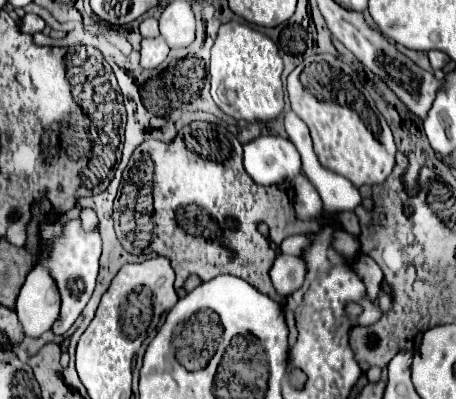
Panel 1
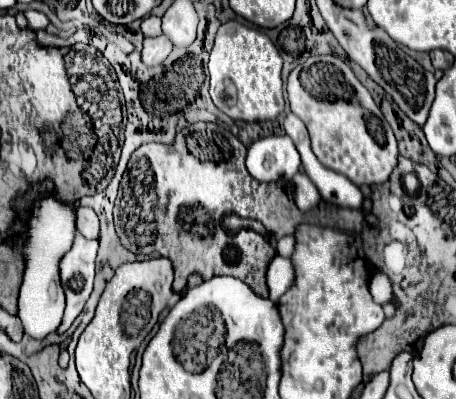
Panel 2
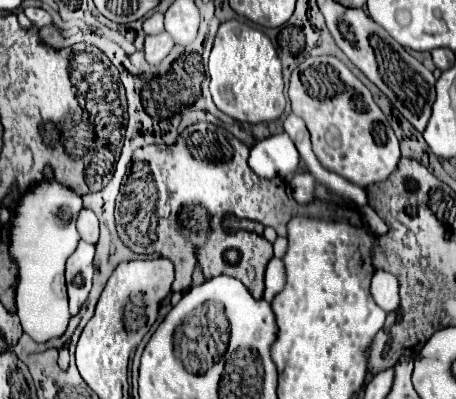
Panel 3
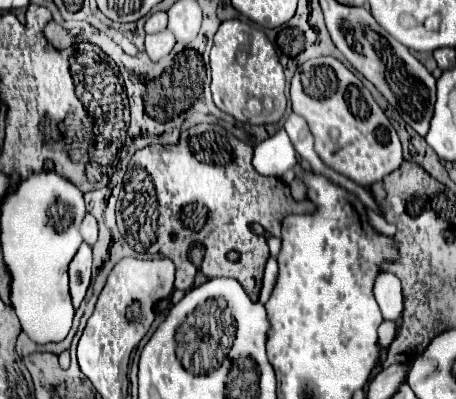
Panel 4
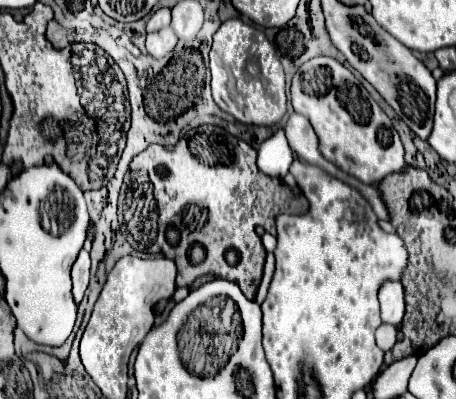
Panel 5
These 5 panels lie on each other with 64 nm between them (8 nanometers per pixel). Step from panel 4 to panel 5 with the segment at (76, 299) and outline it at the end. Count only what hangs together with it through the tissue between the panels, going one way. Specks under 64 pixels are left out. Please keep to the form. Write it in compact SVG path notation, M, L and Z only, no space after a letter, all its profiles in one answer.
M82 250L72 266L72 282L74 282L74 288L72 288L72 294L74 294L74 300L76 304L80 304L86 288L88 288L88 276L90 276L90 256L86 250Z

